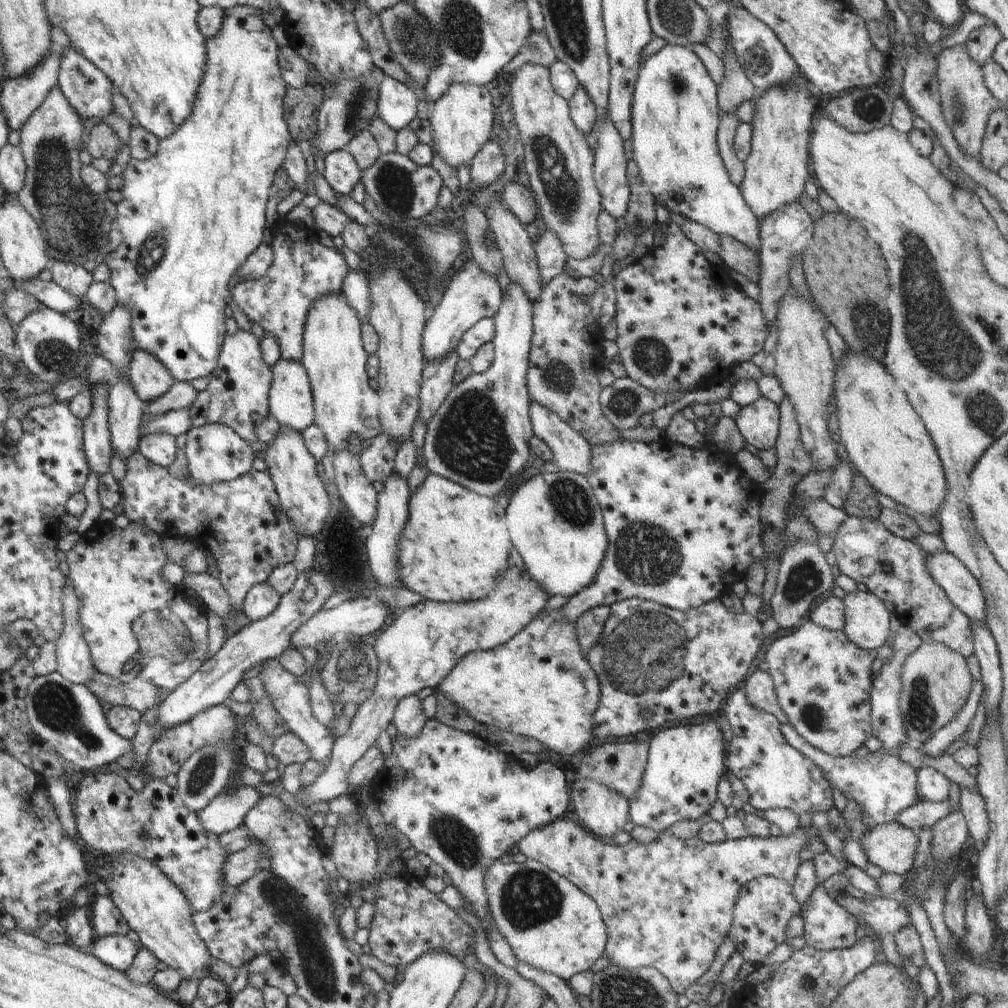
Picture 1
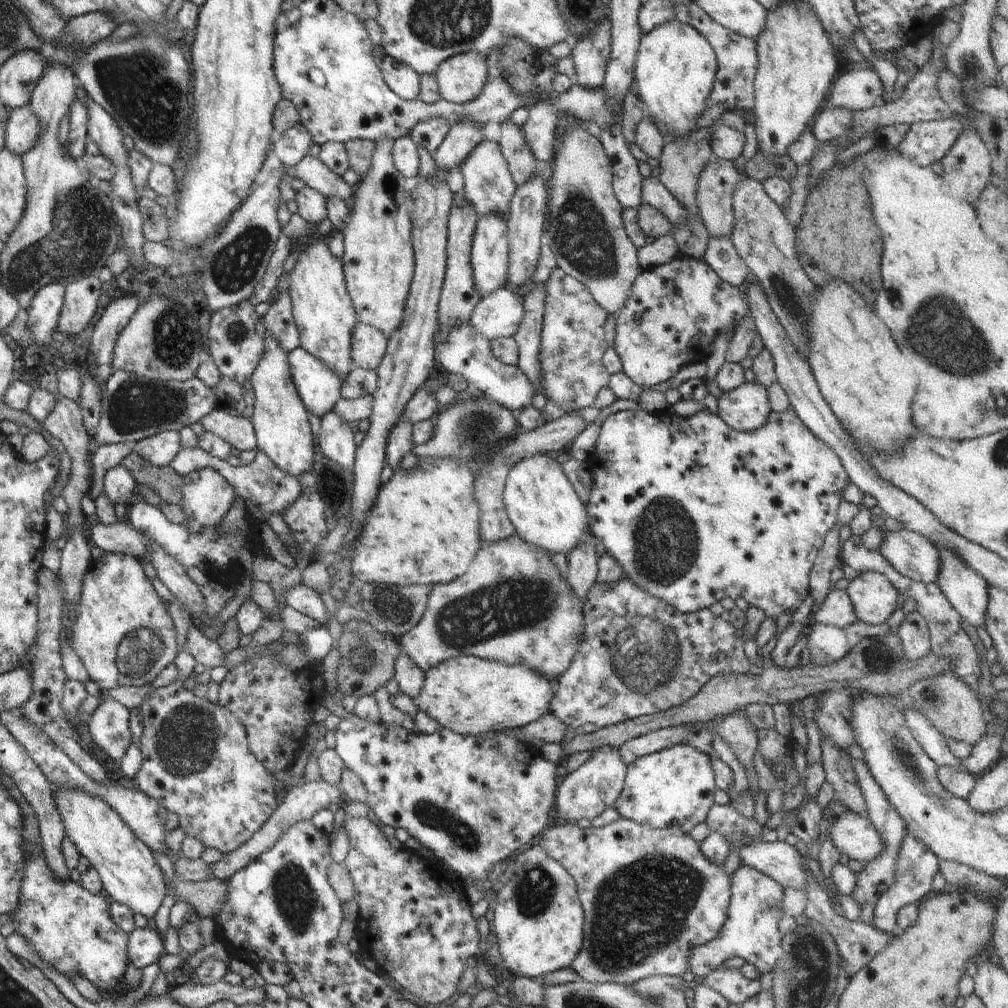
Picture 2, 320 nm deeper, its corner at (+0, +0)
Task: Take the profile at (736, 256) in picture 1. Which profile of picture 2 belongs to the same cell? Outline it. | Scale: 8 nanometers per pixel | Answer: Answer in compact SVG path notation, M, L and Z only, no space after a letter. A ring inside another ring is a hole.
M715 157L706 163L699 174L697 205L704 226L712 237L728 237L733 227L733 194L744 175L736 169L734 161Z

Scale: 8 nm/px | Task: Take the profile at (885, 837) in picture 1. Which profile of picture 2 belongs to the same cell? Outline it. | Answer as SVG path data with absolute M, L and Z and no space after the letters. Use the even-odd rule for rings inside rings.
M848 810L835 816L829 828L834 846L849 859L865 863L874 860L882 852L881 836L868 816Z

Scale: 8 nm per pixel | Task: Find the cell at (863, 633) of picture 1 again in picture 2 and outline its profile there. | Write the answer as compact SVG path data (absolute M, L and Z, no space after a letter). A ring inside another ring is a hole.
M864 571L851 579L846 590L856 616L866 624L884 624L892 616L898 605L898 589L881 572Z

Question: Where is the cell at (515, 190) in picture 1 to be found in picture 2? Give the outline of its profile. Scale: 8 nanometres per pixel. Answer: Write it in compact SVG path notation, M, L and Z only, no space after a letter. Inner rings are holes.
M508 118L500 123L500 140L497 143L517 185L537 174L540 164L532 154L523 130L511 119Z

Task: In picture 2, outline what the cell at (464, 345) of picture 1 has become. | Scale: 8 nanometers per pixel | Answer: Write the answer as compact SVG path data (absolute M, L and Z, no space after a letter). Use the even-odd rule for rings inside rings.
M504 287L483 296L469 320L491 341L513 337L524 318L523 299Z

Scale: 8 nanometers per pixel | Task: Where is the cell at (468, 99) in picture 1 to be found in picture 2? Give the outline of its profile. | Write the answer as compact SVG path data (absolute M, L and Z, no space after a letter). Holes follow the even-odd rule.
M466 51L443 60L435 72L442 99L467 103L481 94L487 79L487 58L480 51Z

